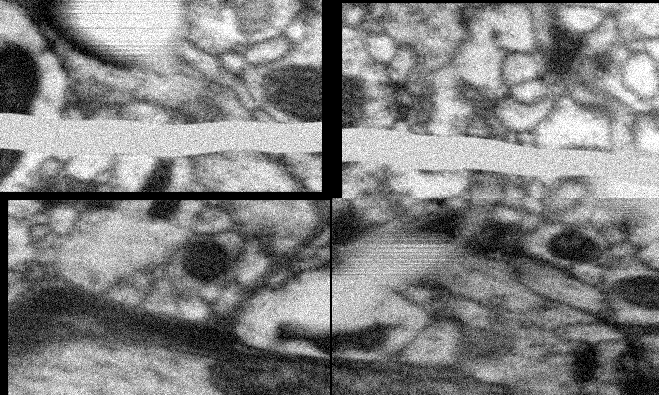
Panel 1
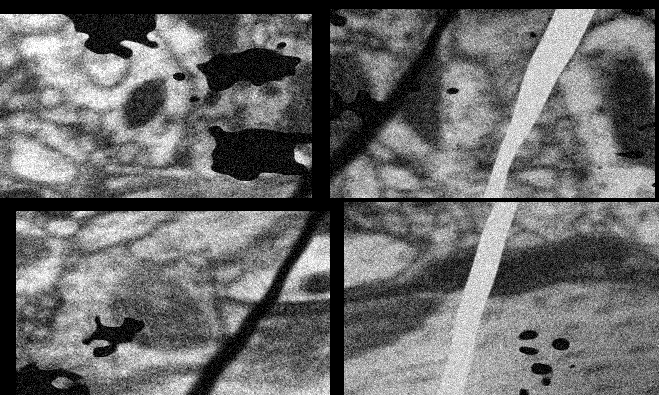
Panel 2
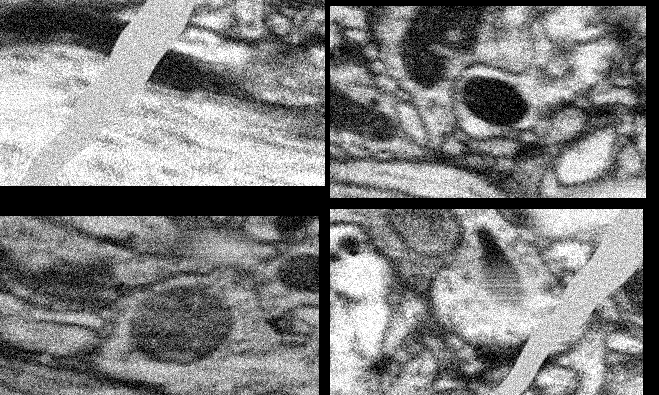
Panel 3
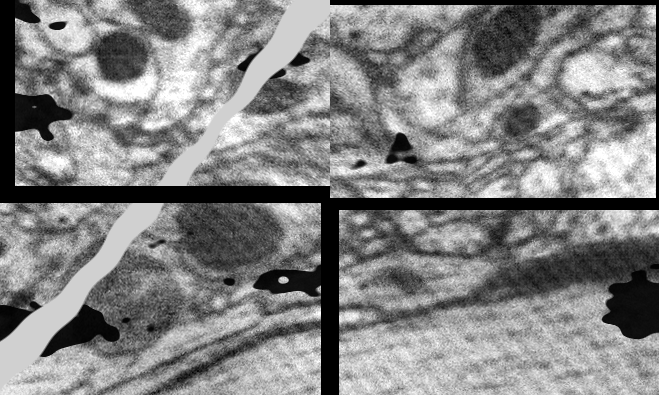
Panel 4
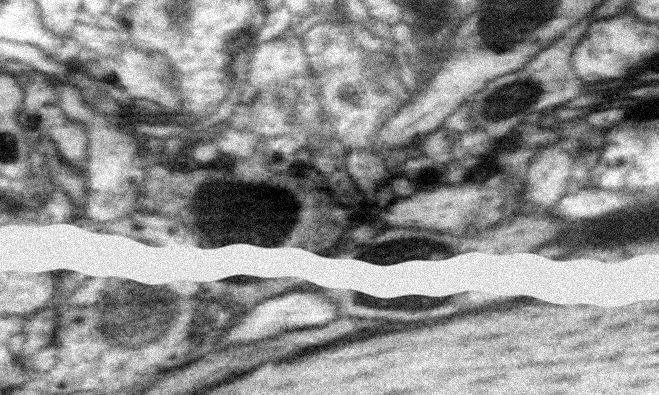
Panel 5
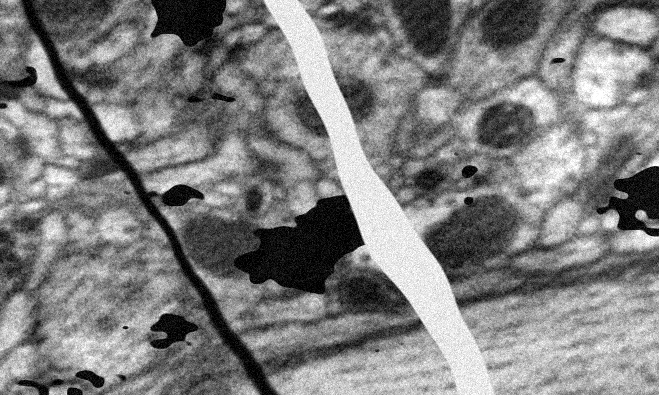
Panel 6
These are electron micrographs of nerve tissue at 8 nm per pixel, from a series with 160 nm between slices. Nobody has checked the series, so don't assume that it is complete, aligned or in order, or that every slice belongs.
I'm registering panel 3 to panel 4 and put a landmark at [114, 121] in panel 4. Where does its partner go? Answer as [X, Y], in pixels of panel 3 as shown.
[511, 152]

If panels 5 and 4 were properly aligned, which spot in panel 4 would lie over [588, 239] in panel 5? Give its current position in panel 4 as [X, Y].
[586, 272]

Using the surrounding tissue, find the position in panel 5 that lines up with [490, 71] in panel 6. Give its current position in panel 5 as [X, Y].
[490, 59]

